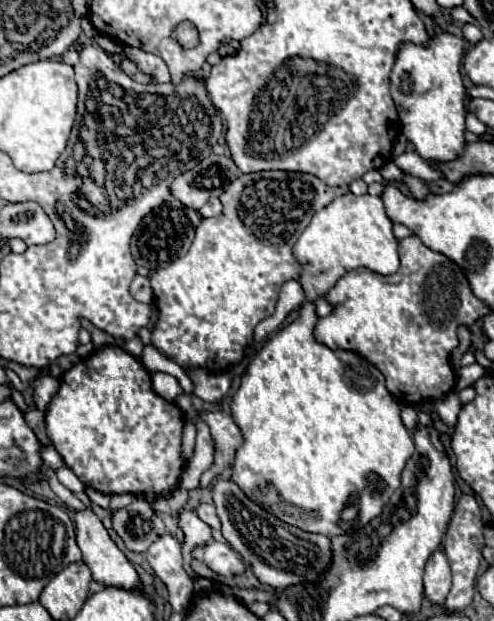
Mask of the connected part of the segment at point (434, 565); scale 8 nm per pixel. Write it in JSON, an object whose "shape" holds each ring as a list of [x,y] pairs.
{"shape":[[[439,550],[429,558],[423,576],[425,598],[433,604],[441,604],[441,582],[451,582],[451,570],[445,554]]]}

